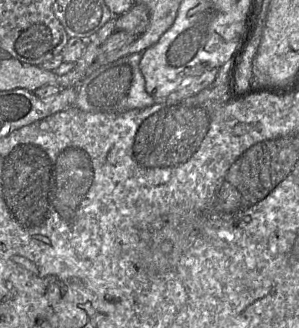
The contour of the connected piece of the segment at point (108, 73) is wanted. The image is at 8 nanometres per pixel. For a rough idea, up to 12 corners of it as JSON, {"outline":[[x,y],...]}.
{"outline":[[142,53],[93,68],[75,106],[122,113],[153,105]]}

